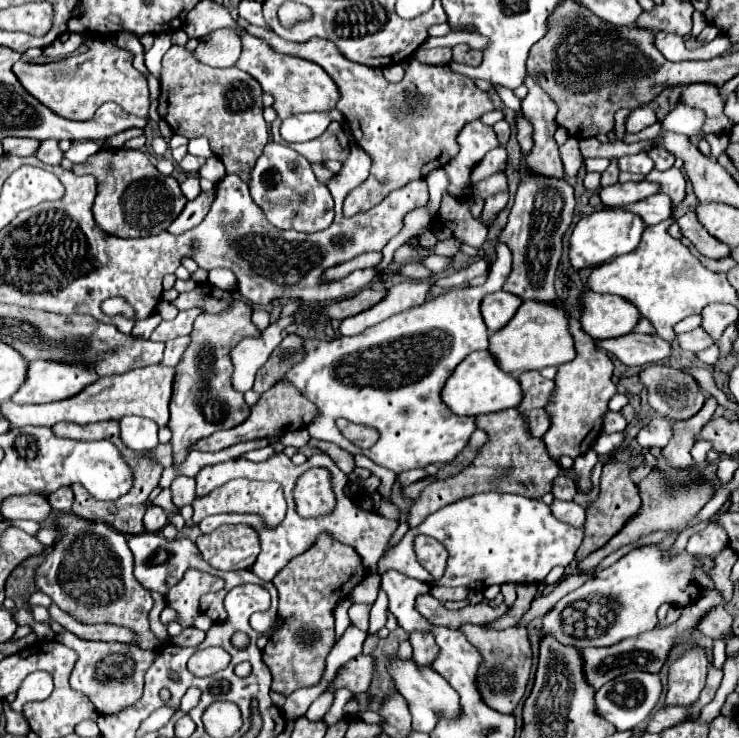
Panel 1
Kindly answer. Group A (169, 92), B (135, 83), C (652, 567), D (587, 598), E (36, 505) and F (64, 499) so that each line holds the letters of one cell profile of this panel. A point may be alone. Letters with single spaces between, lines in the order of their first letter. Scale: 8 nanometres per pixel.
A
B
C D
E
F

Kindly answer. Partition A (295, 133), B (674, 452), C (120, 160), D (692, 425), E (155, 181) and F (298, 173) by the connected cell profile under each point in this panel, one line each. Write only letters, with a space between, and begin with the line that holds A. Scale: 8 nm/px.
A
B D
C E
F

